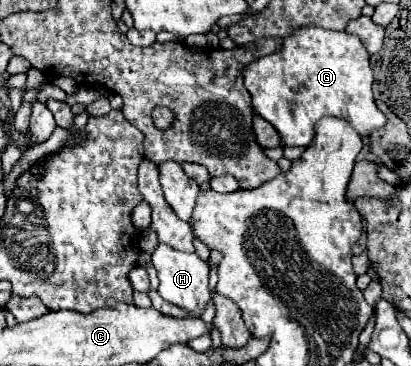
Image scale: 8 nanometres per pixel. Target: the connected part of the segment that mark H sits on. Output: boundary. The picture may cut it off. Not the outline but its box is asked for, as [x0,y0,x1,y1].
[153,242,211,316]

